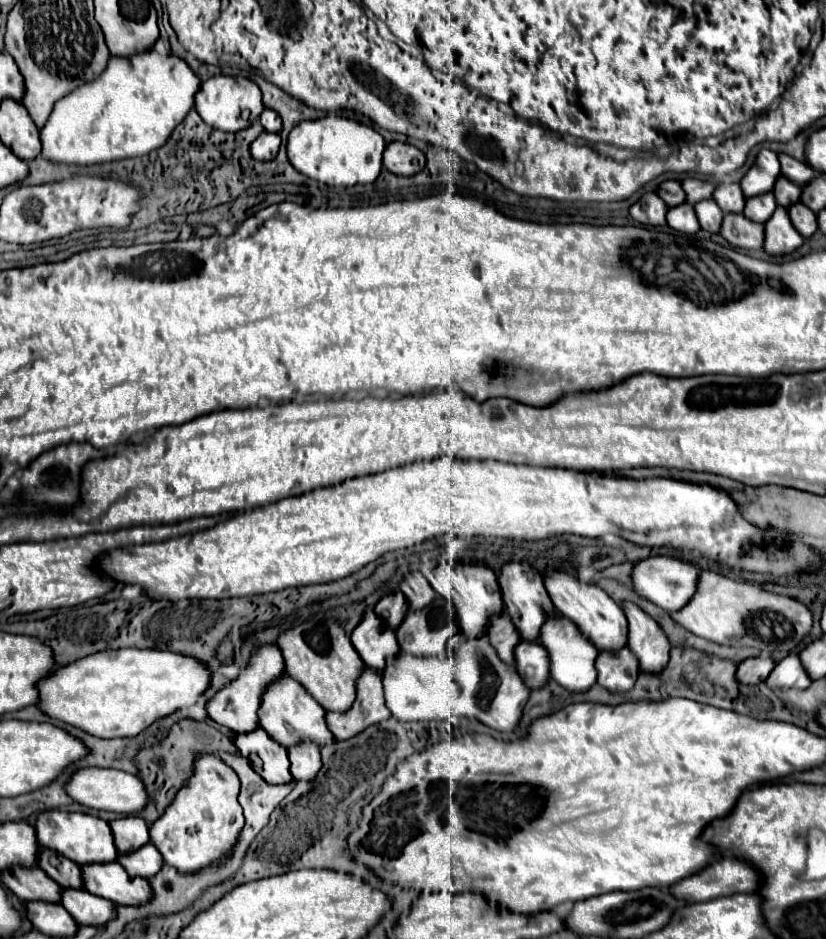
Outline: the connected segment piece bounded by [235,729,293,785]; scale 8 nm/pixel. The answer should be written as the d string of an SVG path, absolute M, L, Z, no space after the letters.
M257 729L249 735L237 735L235 745L267 783L283 785L293 781L287 751L281 745L273 743L273 739L263 729Z

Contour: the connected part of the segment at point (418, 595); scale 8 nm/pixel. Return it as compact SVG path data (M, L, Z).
M411 573L401 581L401 591L409 601L409 611L425 609L433 603L435 591L421 573Z

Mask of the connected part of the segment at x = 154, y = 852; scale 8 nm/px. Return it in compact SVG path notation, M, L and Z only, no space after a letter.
M153 843L141 847L137 853L131 853L129 857L121 857L121 853L119 853L117 861L127 869L129 875L147 877L147 879L155 877L163 867L163 857Z

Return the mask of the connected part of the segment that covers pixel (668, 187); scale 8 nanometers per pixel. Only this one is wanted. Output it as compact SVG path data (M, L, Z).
M663 181L657 189L657 195L667 203L667 207L677 207L685 201L685 193L679 181Z

